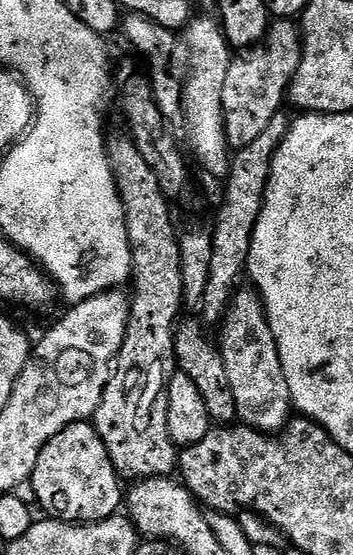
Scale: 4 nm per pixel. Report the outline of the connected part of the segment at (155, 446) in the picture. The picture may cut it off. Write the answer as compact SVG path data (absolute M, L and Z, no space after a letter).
M121 374L113 377L105 387L93 425L107 446L118 475L124 479L152 479L169 476L176 471L179 450L169 436L166 388L164 381L146 382L143 378L133 378L128 382Z

